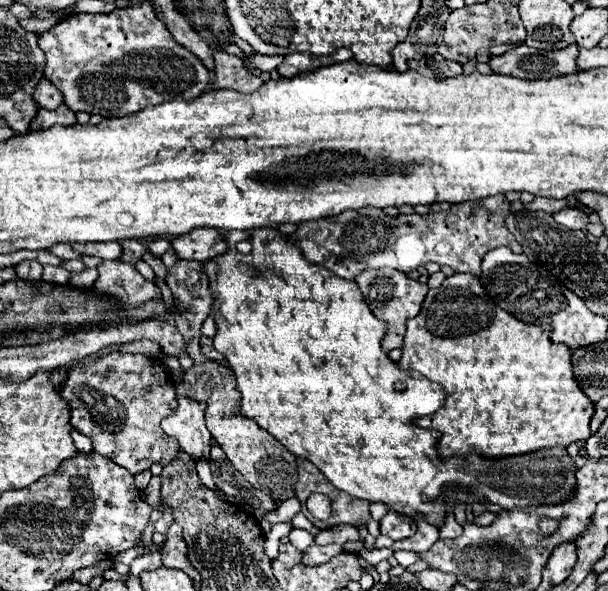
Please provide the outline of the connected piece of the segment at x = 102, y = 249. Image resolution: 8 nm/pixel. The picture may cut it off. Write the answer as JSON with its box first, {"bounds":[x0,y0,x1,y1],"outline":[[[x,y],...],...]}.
{"bounds":[72,244,120,260],"outline":[[[72,244],[72,248],[78,254],[88,254],[88,256],[96,256],[102,260],[118,260],[120,256],[120,244]]]}

